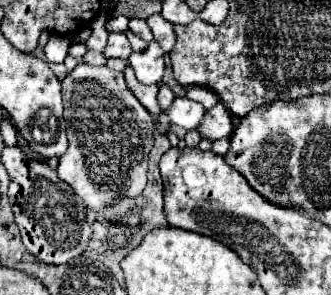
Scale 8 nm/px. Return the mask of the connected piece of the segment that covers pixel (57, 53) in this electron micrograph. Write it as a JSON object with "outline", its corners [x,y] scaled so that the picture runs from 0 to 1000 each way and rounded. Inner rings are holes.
{"outline":[[[169,115],[151,122],[151,136],[145,136],[139,163],[133,163],[133,183],[139,183],[145,210],[169,210],[169,217],[193,210],[193,197],[205,190],[211,149],[218,149],[218,142],[211,142],[199,122],[169,122]]]}

